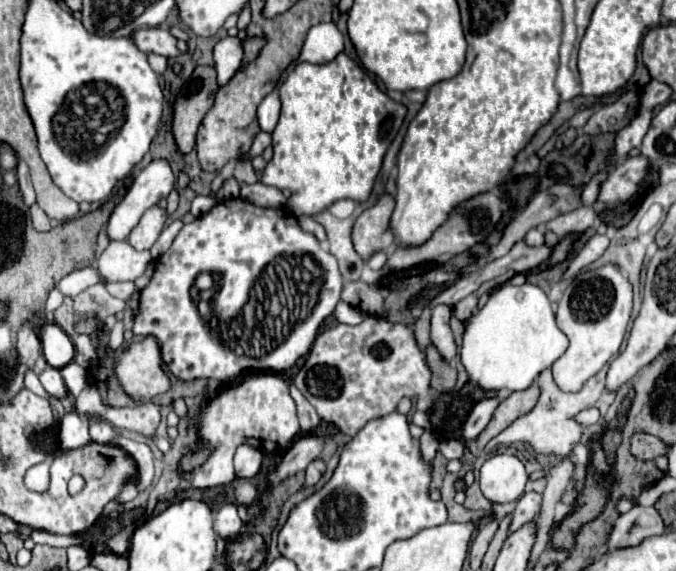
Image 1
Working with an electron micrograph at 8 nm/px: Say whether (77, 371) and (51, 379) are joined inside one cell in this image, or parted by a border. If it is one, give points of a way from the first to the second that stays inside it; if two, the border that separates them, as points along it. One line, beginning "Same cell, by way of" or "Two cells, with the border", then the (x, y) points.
Two cells, with the border (60, 369), (60, 372), (64, 377), (64, 382), (66, 382), (66, 386), (69, 390), (68, 398)

